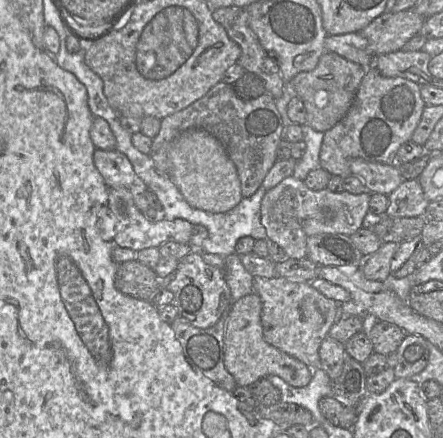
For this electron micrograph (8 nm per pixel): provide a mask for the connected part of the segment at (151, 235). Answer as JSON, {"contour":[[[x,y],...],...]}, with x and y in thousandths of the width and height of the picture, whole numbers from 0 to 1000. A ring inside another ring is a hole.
{"contour":[[[248,429],[242,470],[262,498],[257,550],[273,566],[291,566],[314,575],[330,566],[359,566],[377,553],[424,557],[429,550],[436,516],[429,507],[415,500],[339,505],[307,473],[293,429]]]}

